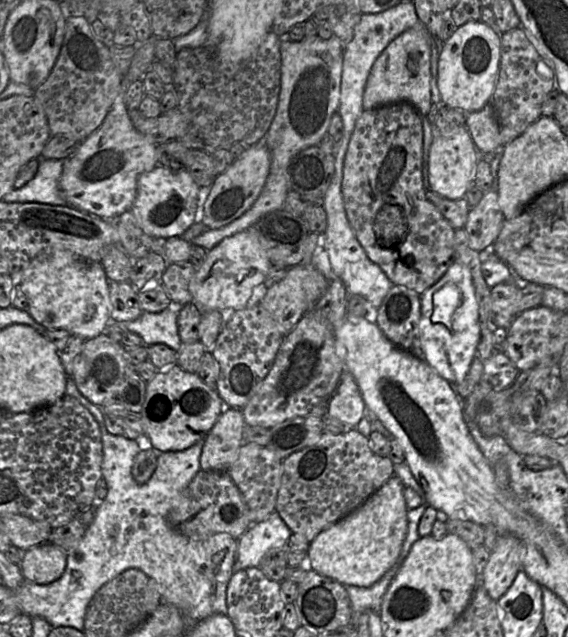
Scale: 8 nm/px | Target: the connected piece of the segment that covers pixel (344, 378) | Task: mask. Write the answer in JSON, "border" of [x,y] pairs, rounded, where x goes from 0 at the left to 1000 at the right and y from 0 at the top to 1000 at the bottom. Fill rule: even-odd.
{"border":[[[611,581],[600,587],[592,614],[576,636],[576,651],[599,659],[613,672],[625,672],[650,650],[632,608]]]}

